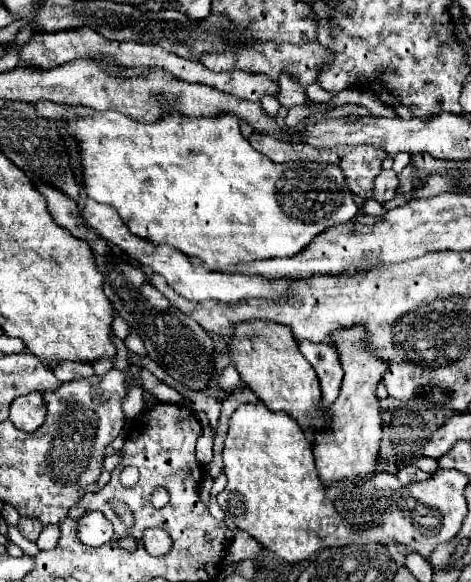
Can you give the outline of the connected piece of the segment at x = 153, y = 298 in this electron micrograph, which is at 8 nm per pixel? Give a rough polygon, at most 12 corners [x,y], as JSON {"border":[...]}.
{"border":[[144,283],[142,295],[150,305],[158,309],[170,307],[156,287]]}

